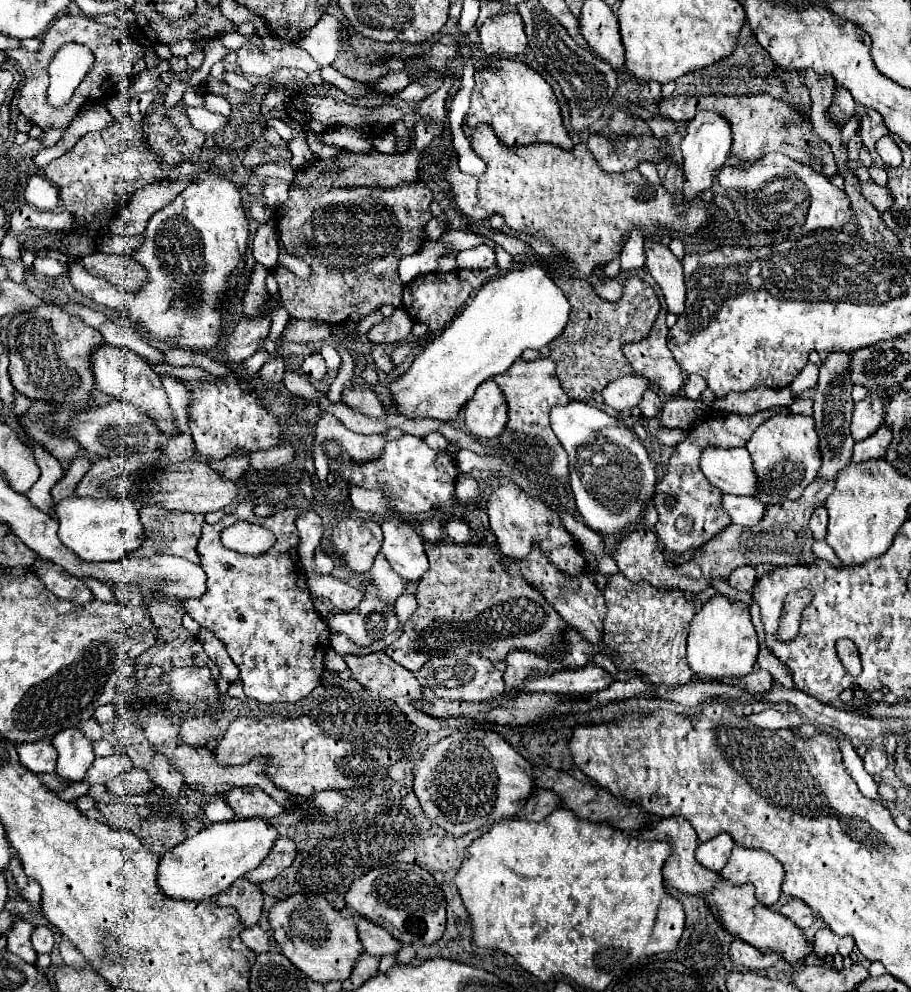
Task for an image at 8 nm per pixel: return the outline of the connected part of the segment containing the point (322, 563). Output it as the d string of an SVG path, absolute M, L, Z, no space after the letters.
M329 549L315 553L315 565L317 565L317 573L331 573L335 569L333 555L329 553Z

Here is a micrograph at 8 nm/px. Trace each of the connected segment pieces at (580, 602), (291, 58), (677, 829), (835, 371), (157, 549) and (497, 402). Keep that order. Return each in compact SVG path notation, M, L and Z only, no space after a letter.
M537 545L531 549L525 561L509 561L509 557L501 555L501 551L499 559L505 563L509 575L519 575L531 587L535 587L545 597L545 601L561 615L561 619L567 621L571 627L577 627L581 635L587 637L587 641L591 641L593 645L601 643L601 621L605 617L605 605L603 605L605 601L603 593L595 587L595 583L589 579L587 573L579 573L577 577L565 577L565 573L557 573L557 569L553 569L553 565L545 561L545 557L541 557Z
M261 37L261 45L243 43L237 51L237 63L247 77L265 77L279 67L295 67L305 73L319 71L319 65L293 43L285 43L273 37Z
M667 817L667 819L661 819L661 821L653 821L653 825L649 825L645 831L641 831L639 837L641 837L641 839L667 841L667 843L671 845L673 855L671 855L671 859L669 859L669 861L665 863L665 867L663 867L663 877L665 877L665 881L667 881L673 889L677 889L677 891L681 891L681 893L685 893L685 895L703 897L703 895L705 895L707 891L711 891L711 889L717 885L717 881L721 879L719 873L713 873L713 871L709 871L709 869L705 869L705 867L701 867L701 865L697 863L697 859L695 859L695 849L697 849L697 845L699 845L699 843L697 843L697 833L693 831L691 823L685 821L683 817Z
M835 351L829 353L825 363L821 365L819 371L819 381L815 387L815 425L817 425L817 433L821 439L821 455L823 455L823 467L819 471L819 477L823 479L835 479L837 471L845 465L849 465L851 461L851 453L853 453L853 437L849 433L849 425L851 425L851 415L853 415L853 399L851 399L851 389L853 383L849 383L849 353L843 351Z
M141 507L139 509L141 515L141 523L145 527L145 541L141 543L141 549L137 549L135 553L131 553L129 557L135 559L147 559L153 555L177 555L189 561L199 563L199 555L197 555L197 541L201 537L201 527L203 527L203 515L201 513L183 513L183 511L165 511L161 507Z
M489 379L477 387L477 393L463 409L465 427L481 439L493 439L503 433L507 417L507 405L499 385Z

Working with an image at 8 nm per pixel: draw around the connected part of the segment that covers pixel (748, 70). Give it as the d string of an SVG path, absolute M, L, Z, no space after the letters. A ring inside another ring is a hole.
M745 23L743 29L741 29L741 35L739 35L739 41L737 41L737 49L727 57L723 59L721 63L715 63L715 65L709 65L697 73L689 73L689 75L683 75L679 77L675 83L677 83L677 89L675 89L675 83L665 83L661 93L663 97L669 97L673 91L673 95L753 95L753 93L767 93L775 99L781 99L793 107L799 107L803 111L809 109L809 103L797 103L797 93L801 91L807 91L805 83L803 83L803 77L795 75L795 71L781 71L775 61L769 57L769 53L757 43L751 27Z

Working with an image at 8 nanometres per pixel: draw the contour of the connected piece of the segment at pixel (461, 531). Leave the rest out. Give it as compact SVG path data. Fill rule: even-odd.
M453 515L451 519L449 519L449 525L445 525L445 533L447 533L447 537L453 541L453 543L457 543L457 545L465 545L465 543L469 543L471 541L471 529L465 525L465 521L461 519L461 517L457 517L457 515Z

